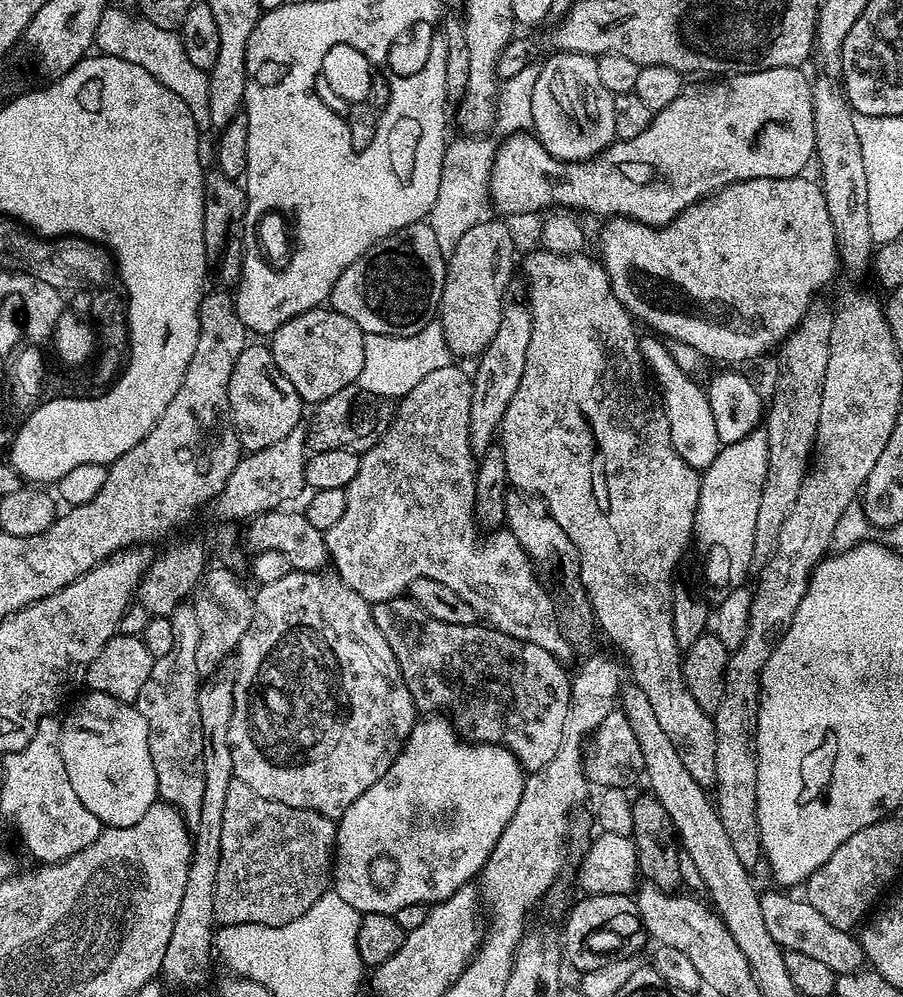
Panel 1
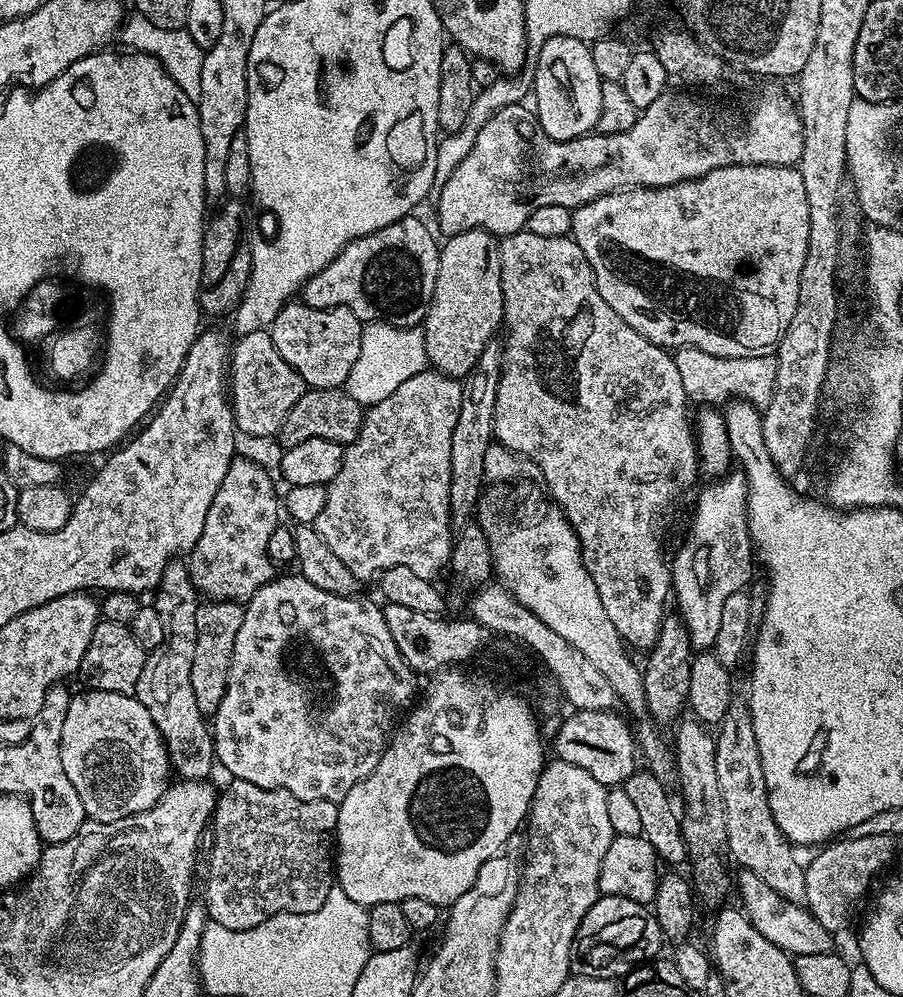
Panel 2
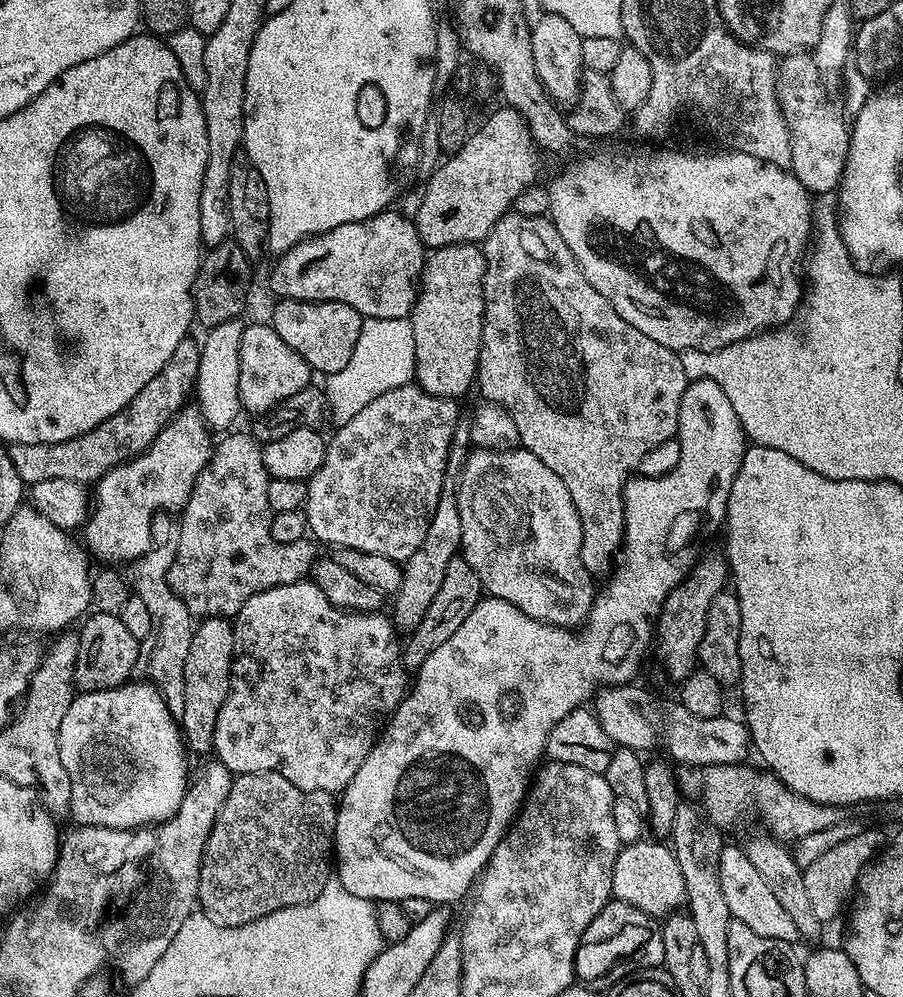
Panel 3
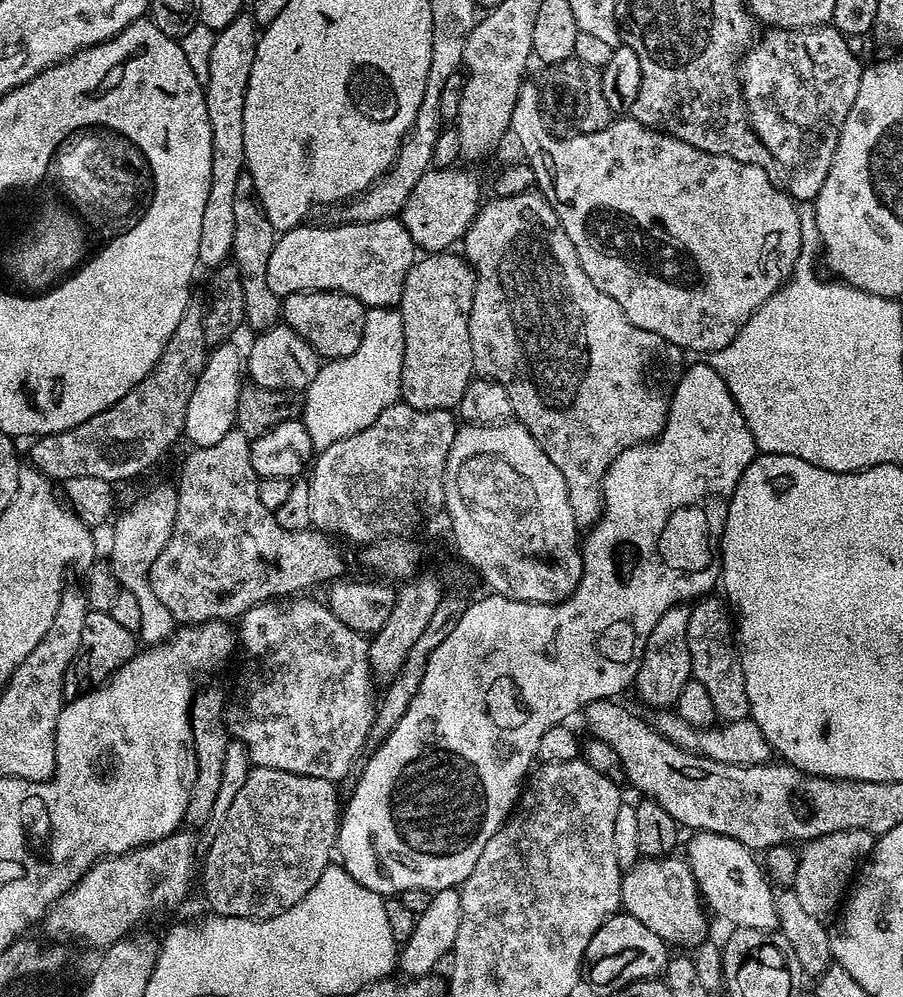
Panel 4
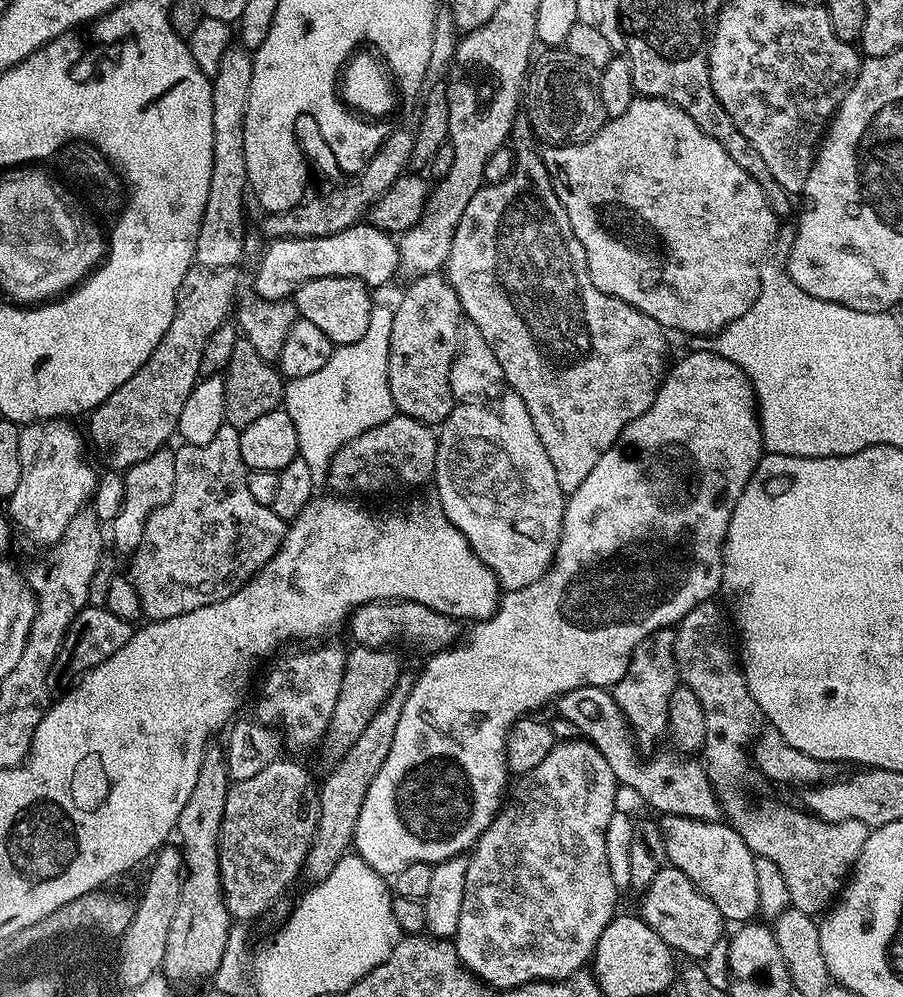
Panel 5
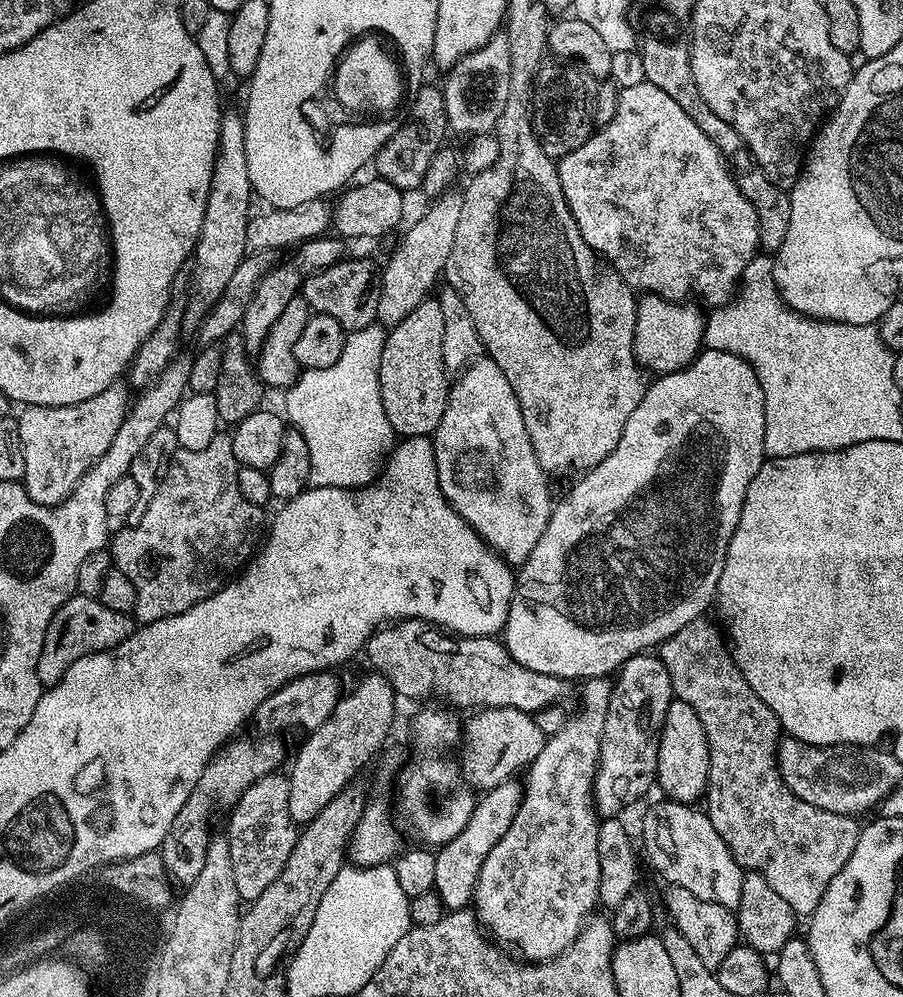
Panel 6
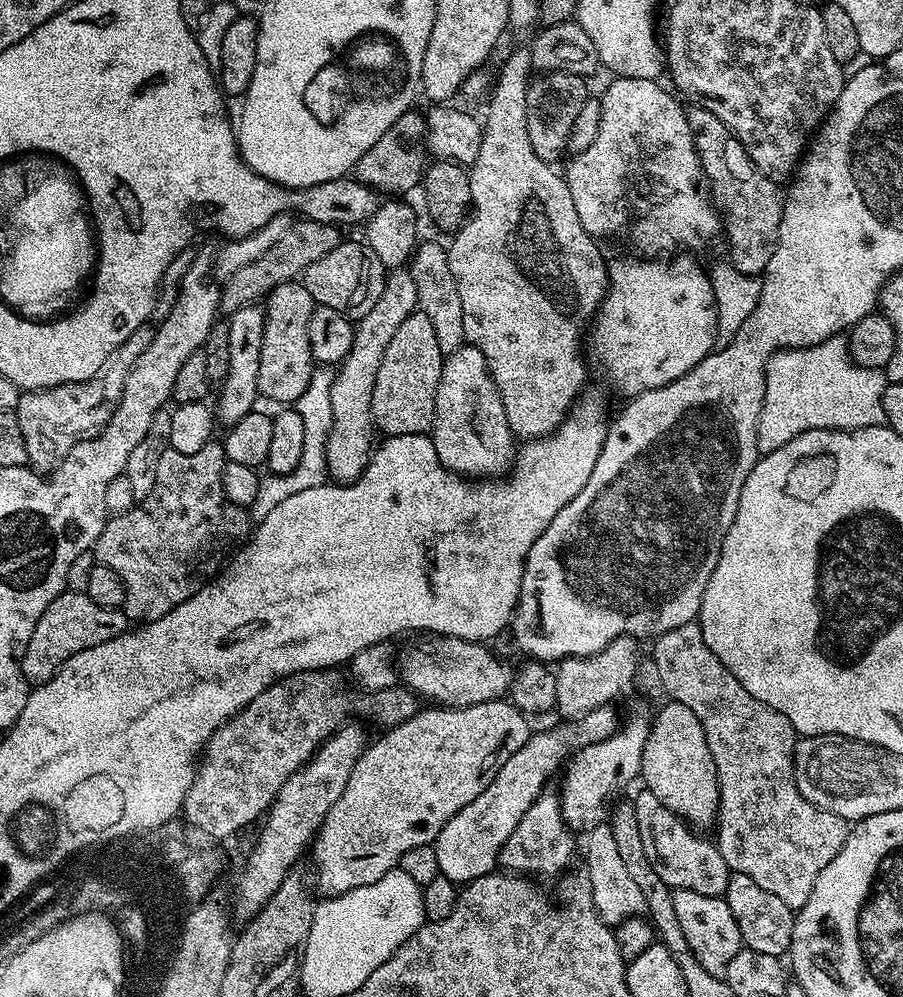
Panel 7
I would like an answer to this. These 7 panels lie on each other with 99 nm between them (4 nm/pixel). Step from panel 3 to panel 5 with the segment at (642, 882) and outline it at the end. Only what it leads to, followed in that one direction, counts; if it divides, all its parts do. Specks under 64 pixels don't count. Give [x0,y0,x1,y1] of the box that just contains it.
[638,866,726,958]

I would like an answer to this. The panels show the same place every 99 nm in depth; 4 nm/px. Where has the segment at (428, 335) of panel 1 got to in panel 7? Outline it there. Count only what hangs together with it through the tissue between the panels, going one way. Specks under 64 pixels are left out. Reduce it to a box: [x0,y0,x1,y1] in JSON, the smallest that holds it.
[250,366,334,522]

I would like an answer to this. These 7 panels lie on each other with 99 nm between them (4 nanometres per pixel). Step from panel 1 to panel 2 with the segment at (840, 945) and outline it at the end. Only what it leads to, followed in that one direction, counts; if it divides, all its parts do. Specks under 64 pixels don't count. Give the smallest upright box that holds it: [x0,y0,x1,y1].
[739,871,833,957]

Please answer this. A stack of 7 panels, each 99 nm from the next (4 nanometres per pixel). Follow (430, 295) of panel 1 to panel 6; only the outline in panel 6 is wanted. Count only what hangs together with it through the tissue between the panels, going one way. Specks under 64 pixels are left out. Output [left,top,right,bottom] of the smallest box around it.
[238,234,345,353]

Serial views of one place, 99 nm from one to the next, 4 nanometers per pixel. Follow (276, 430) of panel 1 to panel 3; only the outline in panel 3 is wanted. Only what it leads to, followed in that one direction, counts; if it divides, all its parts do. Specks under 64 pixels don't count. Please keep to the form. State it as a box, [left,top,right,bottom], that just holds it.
[238,323,314,414]

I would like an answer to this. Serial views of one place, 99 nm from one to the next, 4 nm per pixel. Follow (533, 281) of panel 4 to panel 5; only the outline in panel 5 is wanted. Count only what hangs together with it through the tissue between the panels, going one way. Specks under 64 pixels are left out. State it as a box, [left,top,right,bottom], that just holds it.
[446,144,670,494]

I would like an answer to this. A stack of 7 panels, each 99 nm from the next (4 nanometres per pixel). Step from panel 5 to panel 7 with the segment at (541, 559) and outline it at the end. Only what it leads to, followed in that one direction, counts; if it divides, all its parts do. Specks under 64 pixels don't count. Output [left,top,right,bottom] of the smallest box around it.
[430,346,518,478]

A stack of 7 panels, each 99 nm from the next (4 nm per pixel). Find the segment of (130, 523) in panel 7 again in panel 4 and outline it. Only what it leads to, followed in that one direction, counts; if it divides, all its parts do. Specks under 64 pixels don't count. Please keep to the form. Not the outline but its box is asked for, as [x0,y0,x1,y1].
[150,427,344,625]

